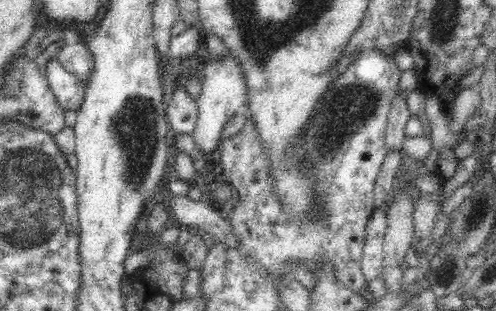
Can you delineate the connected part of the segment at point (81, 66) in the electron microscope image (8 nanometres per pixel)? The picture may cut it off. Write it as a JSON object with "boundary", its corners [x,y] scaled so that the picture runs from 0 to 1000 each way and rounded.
{"boundary":[[[143,129],[119,154],[113,186],[151,248],[171,264],[179,254],[190,190],[177,164],[173,141]]]}

